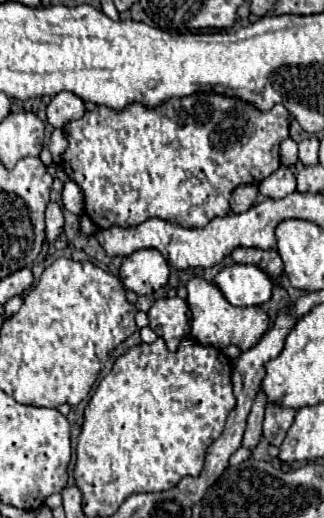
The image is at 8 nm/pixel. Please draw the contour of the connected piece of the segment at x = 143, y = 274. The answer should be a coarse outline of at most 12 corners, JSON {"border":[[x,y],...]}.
{"border":[[156,249],[120,265],[120,283],[136,295],[166,285],[170,267]]}

